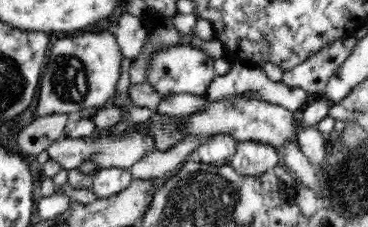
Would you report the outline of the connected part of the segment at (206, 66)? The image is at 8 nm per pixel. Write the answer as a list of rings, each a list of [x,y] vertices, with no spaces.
[[[187,43],[175,44],[171,47],[153,50],[146,61],[144,82],[159,94],[160,99],[167,99],[171,95],[200,95],[203,96],[206,87],[216,76],[214,73],[214,59],[203,48]]]

